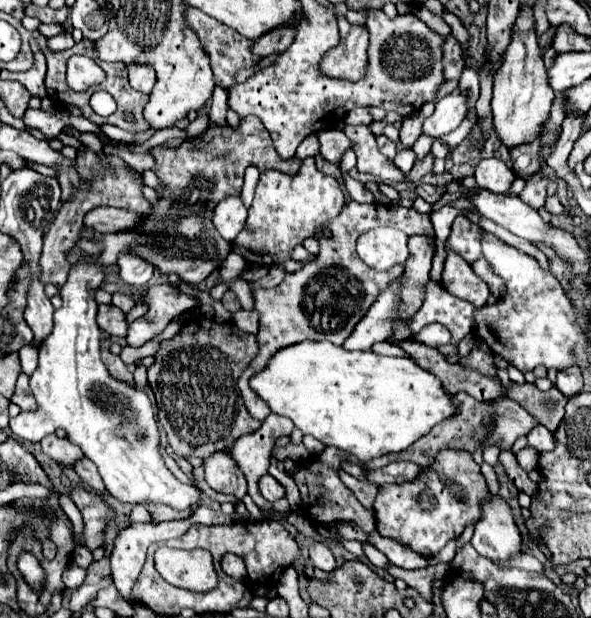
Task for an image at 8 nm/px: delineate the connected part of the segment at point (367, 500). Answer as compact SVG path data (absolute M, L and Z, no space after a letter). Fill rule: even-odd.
M339 470L339 476L342 482L354 493L357 499L368 510L373 510L373 503L376 495L378 494L379 486L370 484L369 482L361 482L346 473L344 470Z

